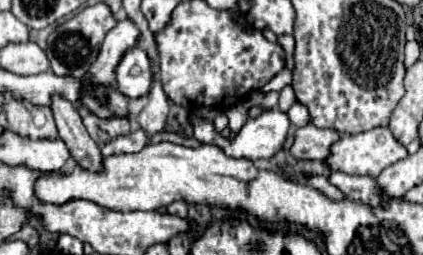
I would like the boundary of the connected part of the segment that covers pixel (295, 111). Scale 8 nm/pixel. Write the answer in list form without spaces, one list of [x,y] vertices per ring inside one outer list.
[[[294,103],[294,105],[290,107],[290,111],[288,111],[288,117],[290,117],[292,125],[302,127],[302,125],[306,125],[306,117],[310,117],[310,115],[308,115],[308,109],[306,109],[304,105]]]

